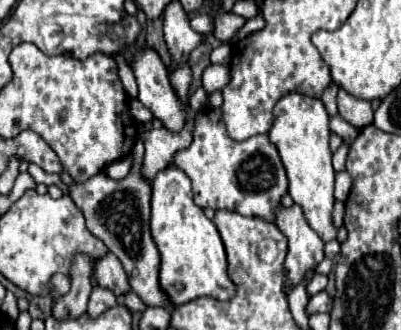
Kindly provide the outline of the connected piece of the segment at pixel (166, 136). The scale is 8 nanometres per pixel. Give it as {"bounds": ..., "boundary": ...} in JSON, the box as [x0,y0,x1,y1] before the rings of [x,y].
{"bounds":[140,111,194,181],"boundary":[[[188,111],[188,121],[182,131],[172,133],[166,127],[162,129],[148,129],[146,125],[140,125],[140,139],[146,147],[144,161],[142,161],[142,177],[146,181],[152,181],[154,175],[168,165],[172,165],[172,159],[178,151],[188,149],[192,143],[192,131],[194,131],[194,111]]]}

